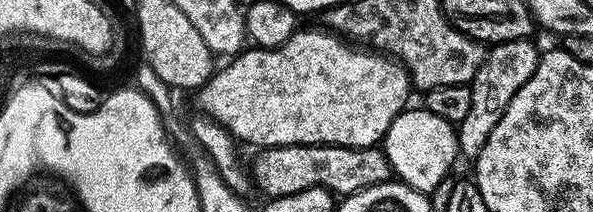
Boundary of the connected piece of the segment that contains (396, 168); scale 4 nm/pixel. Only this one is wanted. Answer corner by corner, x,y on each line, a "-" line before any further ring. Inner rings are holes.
405,109
393,121
382,140
382,150
390,161
395,178
403,186
412,187
415,191
435,192
444,179
449,178
452,166
460,155
460,140
455,126
442,117
423,109

